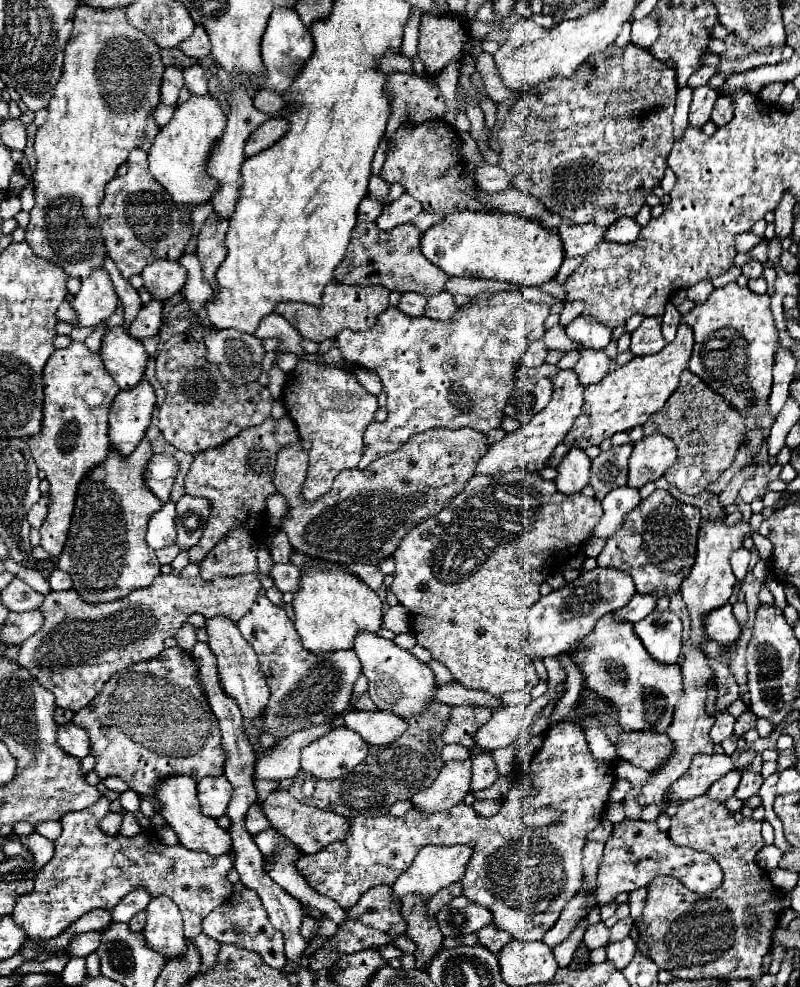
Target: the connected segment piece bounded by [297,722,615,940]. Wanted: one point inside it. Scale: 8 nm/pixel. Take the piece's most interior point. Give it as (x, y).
(525, 877)

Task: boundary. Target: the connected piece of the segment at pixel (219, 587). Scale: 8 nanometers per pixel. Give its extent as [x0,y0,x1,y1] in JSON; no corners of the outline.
[19,574,261,710]

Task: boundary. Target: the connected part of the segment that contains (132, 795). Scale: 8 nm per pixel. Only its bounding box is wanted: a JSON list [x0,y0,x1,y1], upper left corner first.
[119,790,139,812]

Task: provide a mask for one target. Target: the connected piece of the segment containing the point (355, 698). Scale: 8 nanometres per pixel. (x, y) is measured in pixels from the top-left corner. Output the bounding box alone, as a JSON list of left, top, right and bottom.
[351,692,377,710]

